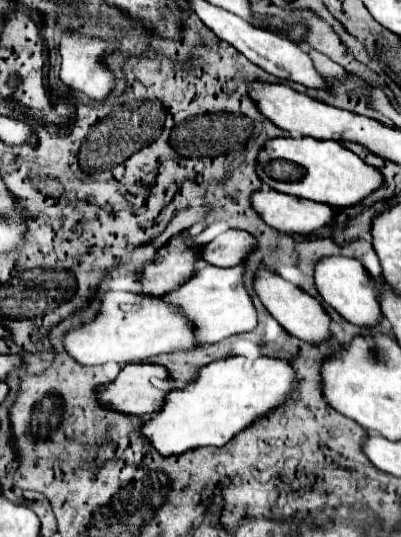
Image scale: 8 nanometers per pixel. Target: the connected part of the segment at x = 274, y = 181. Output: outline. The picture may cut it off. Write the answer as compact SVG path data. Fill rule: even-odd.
M273 138L269 140L257 156L257 174L263 184L273 190L307 198L315 202L329 204L333 208L349 208L363 202L375 190L385 184L383 174L363 162L355 152L345 148L335 140L315 140L315 138Z

